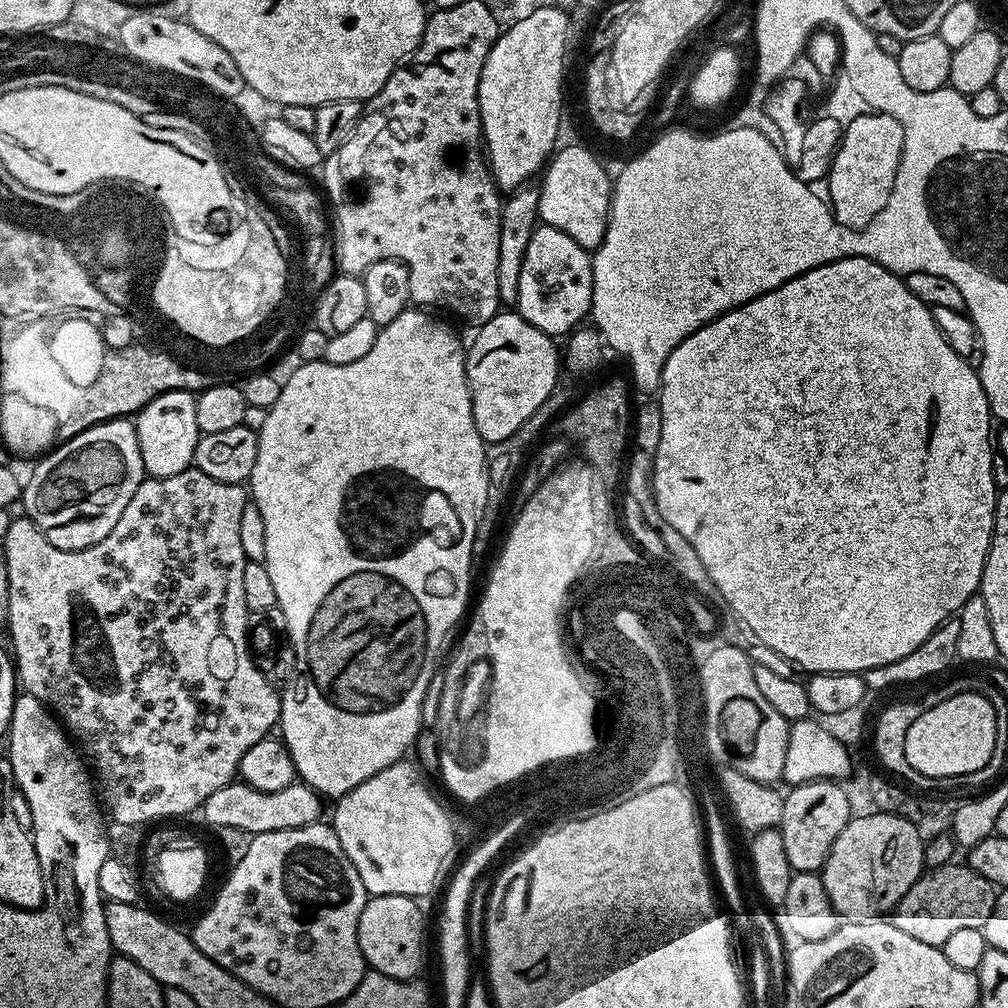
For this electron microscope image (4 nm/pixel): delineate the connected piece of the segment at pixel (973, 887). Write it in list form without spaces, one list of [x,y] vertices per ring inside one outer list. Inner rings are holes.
[[[953,862],[933,868],[910,886],[910,890],[896,905],[890,919],[898,930],[918,938],[918,942],[926,942],[935,948],[943,946],[946,938],[951,938],[958,930],[983,928],[986,918],[996,905],[996,885],[986,882],[982,874],[978,874],[967,863]]]

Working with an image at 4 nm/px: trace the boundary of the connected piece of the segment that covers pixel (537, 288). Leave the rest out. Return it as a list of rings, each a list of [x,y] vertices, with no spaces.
[[[540,224],[536,227],[534,234],[530,234],[530,246],[526,246],[515,307],[526,322],[538,326],[538,330],[553,338],[567,337],[581,327],[592,310],[592,257],[589,249],[578,246],[570,234],[554,230],[554,226]]]

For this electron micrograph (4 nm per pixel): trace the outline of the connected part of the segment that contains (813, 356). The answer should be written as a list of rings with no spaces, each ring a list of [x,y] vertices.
[[[847,256],[841,260],[830,262],[826,266],[818,266],[809,272],[787,280],[782,286],[754,298],[748,304],[741,304],[723,312],[717,320],[710,321],[702,326],[690,338],[686,338],[666,358],[666,366],[662,374],[658,399],[662,410],[662,438],[650,460],[650,477],[656,482],[656,501],[662,504],[663,516],[666,517],[665,525],[671,531],[682,534],[690,546],[694,546],[703,566],[708,571],[711,582],[721,591],[724,604],[736,611],[736,616],[741,625],[755,634],[761,644],[777,652],[789,665],[805,668],[805,673],[817,672],[854,672],[863,674],[871,668],[886,666],[890,662],[898,662],[898,658],[906,658],[906,654],[918,650],[934,630],[945,620],[951,620],[959,613],[961,606],[971,596],[980,591],[980,579],[984,573],[984,563],[988,557],[988,547],[992,545],[992,527],[996,524],[996,497],[998,495],[991,474],[991,458],[994,453],[994,417],[988,407],[986,390],[980,381],[979,371],[972,368],[965,357],[954,354],[950,350],[950,342],[942,338],[938,326],[932,317],[932,309],[924,304],[904,284],[897,273],[886,270],[878,262],[861,256]]]

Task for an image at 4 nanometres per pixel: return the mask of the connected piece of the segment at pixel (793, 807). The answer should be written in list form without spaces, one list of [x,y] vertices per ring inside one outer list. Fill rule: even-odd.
[[[815,780],[791,787],[785,795],[779,825],[787,861],[797,872],[817,873],[825,862],[838,835],[851,820],[844,786],[833,780]]]

